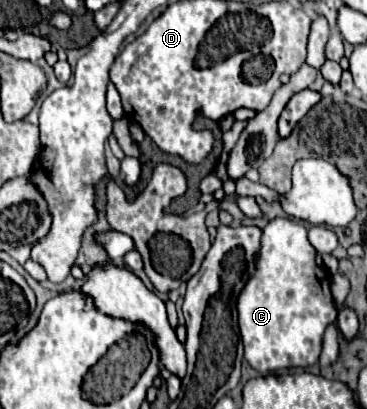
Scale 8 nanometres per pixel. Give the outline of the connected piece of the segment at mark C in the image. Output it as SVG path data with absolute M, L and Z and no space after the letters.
M275 218L267 224L257 256L257 270L245 284L245 290L241 290L241 298L237 298L237 312L245 360L257 372L267 374L279 368L307 368L319 360L325 326L335 322L337 308L329 292L329 272L315 264L315 250L307 240L307 228L303 224L293 222L291 218Z

